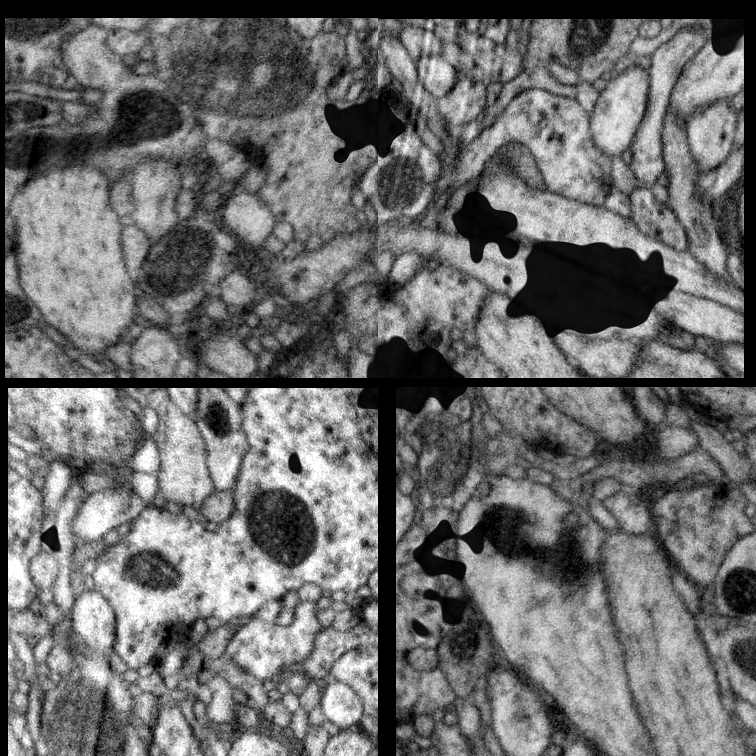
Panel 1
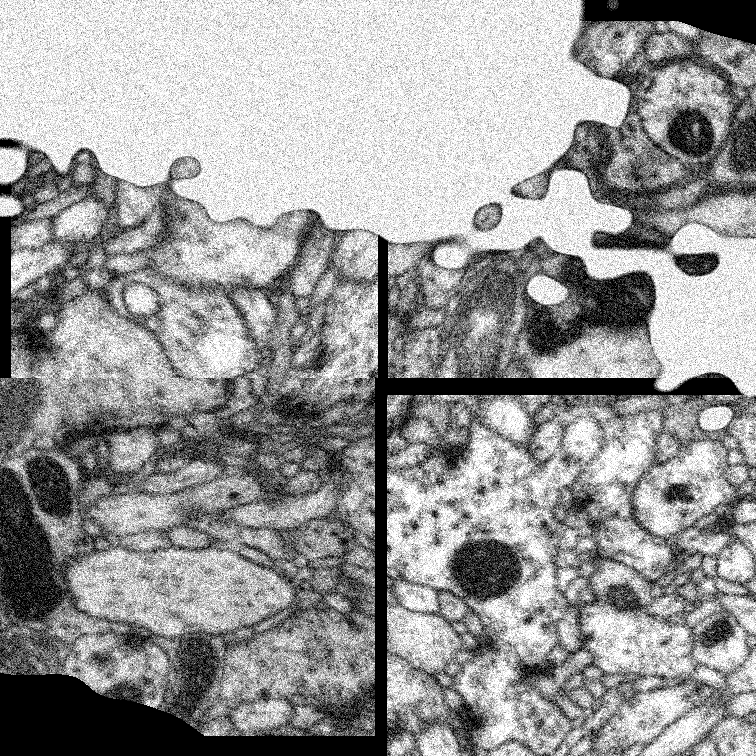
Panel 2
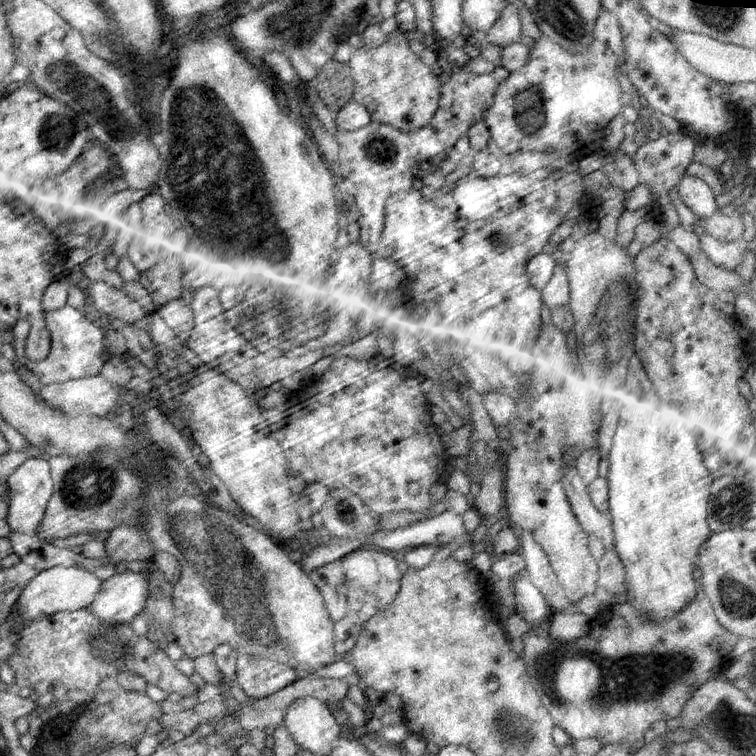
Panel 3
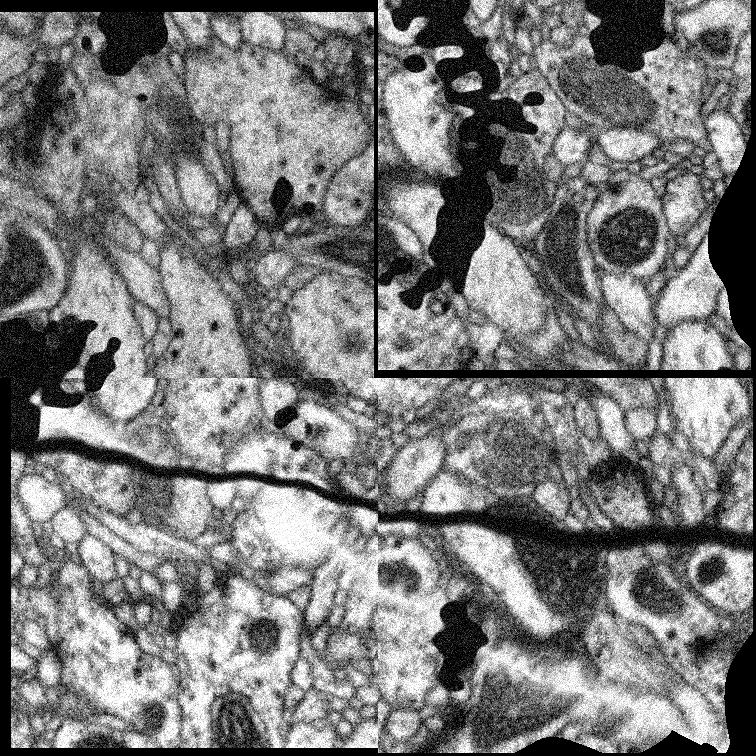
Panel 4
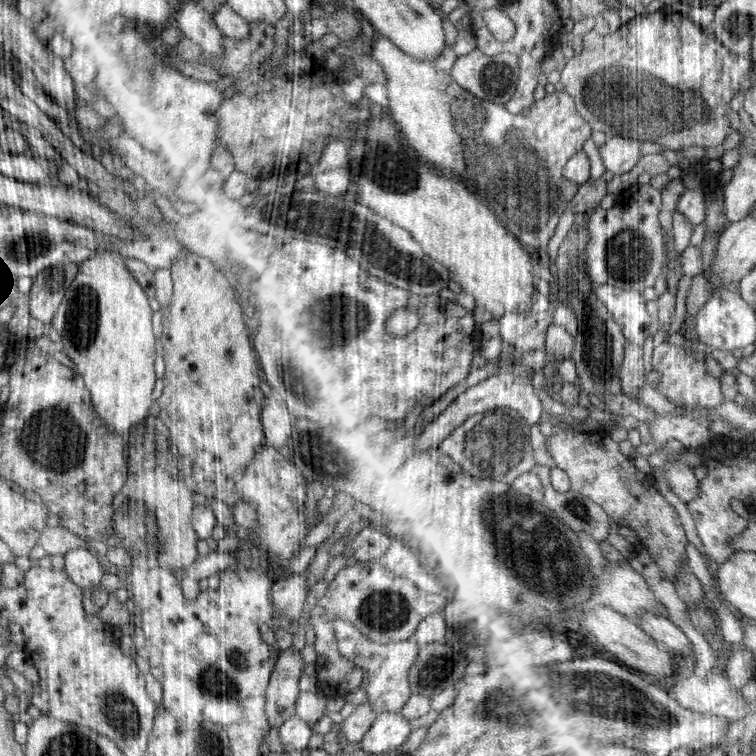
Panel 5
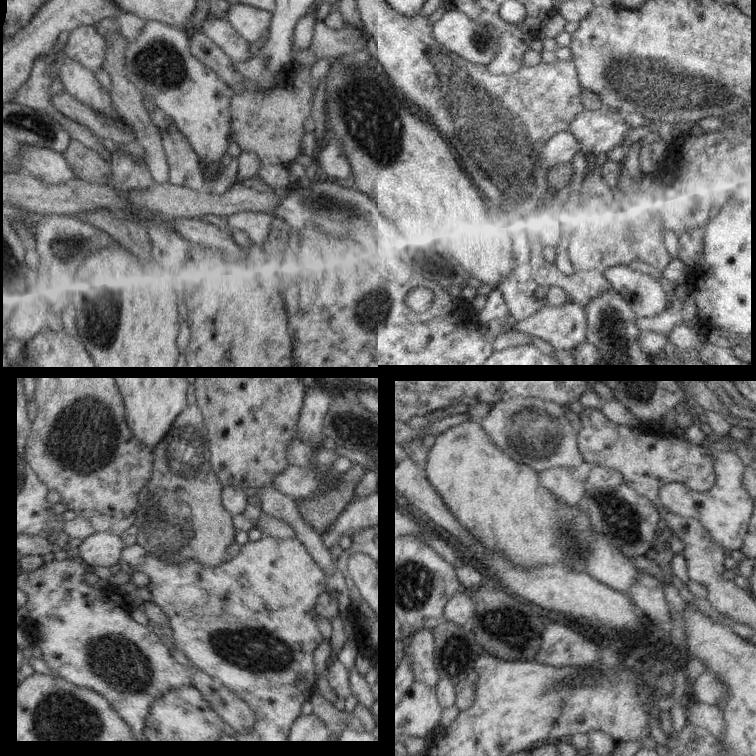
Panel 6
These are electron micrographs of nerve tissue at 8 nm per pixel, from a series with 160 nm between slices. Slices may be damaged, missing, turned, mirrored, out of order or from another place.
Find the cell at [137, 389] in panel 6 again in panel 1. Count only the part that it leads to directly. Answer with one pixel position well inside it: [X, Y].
[73, 275]

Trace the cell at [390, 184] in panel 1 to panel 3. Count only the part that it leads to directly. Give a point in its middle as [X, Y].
[363, 579]

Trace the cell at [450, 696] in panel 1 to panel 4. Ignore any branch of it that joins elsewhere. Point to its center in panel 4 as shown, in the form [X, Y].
[406, 650]

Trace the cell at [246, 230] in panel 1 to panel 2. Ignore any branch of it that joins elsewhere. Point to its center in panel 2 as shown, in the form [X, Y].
[131, 447]

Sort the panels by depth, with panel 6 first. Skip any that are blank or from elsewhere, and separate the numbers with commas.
6, 5, 4, 3, 2, 1

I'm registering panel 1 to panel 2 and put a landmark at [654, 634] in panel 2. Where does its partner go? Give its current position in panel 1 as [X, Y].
[241, 701]

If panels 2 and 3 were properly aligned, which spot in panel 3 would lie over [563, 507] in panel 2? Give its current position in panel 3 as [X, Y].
[431, 181]

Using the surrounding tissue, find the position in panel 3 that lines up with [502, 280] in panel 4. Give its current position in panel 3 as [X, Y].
[243, 462]

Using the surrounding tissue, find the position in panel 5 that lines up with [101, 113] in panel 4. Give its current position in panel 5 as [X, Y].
[110, 121]

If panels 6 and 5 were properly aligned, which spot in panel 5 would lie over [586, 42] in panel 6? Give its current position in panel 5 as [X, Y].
[581, 72]

